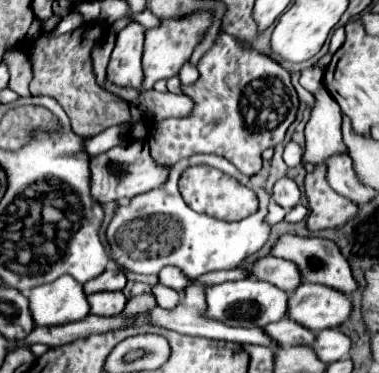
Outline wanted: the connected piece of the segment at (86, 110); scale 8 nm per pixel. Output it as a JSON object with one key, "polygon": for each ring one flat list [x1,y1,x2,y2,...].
{"polygon":[[93,24,92,30,87,30,87,26,81,26,61,36,41,36,31,50,33,74,35,74,31,82,31,94,53,96,71,118,73,132,83,138,91,138,109,126,117,126,131,120,127,104,115,102,111,94,101,90,95,82,95,74,91,66,91,46,104,33,102,24]]}

